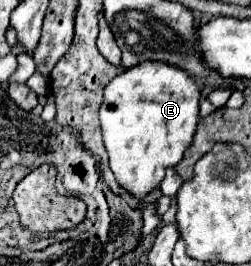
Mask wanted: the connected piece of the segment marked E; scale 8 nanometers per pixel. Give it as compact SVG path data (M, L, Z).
M144 62L134 66L106 86L100 106L104 146L106 150L110 146L110 168L116 166L114 176L118 184L136 200L142 200L156 190L164 180L164 170L182 160L200 120L198 102L200 90L192 78L180 68L164 62Z

